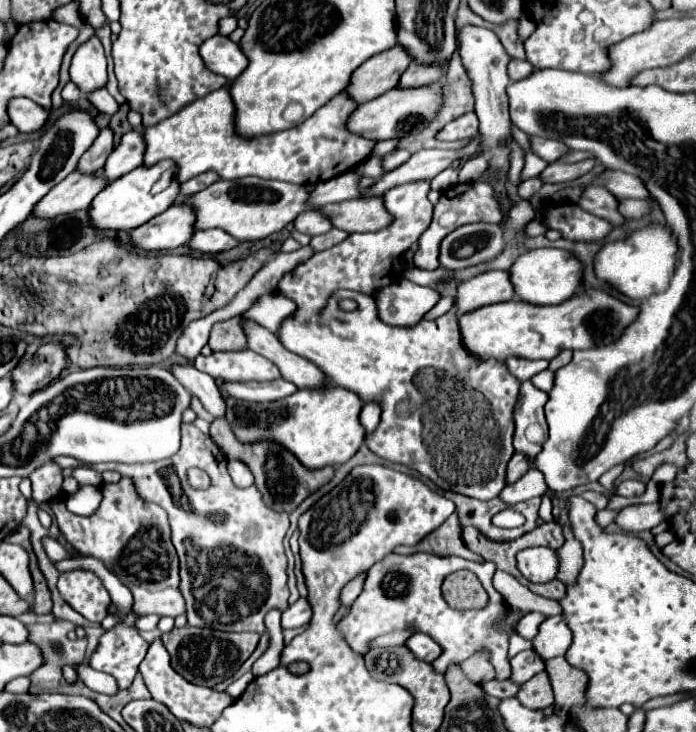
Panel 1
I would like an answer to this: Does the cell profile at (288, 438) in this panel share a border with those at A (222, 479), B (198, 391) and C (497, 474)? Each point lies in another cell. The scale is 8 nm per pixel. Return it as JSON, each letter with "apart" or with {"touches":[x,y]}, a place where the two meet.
{"A":"apart","B":{"touches":[225,407]},"C":{"touches":[347,390]}}

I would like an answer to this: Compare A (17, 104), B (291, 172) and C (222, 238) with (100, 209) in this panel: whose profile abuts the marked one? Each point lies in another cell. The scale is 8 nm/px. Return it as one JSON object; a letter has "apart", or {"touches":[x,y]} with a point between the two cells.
{"A":"apart","B":{"touches":[161,160]},"C":"apart"}

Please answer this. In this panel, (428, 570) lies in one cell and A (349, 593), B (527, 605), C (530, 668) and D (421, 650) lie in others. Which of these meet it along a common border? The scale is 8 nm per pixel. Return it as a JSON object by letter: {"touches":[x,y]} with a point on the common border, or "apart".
{"A":{"touches":[361,589]},"B":{"touches":[512,606]},"C":{"touches":[510,669]},"D":{"touches":[433,640]}}

